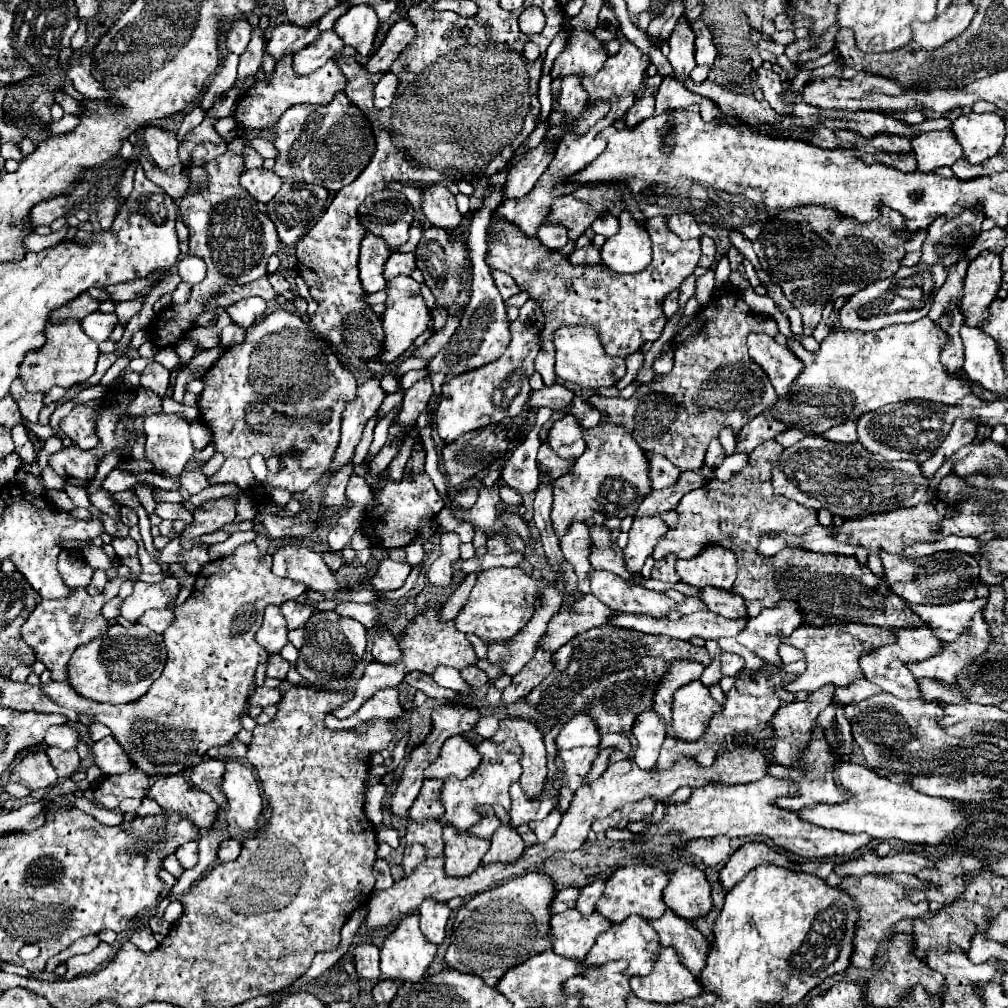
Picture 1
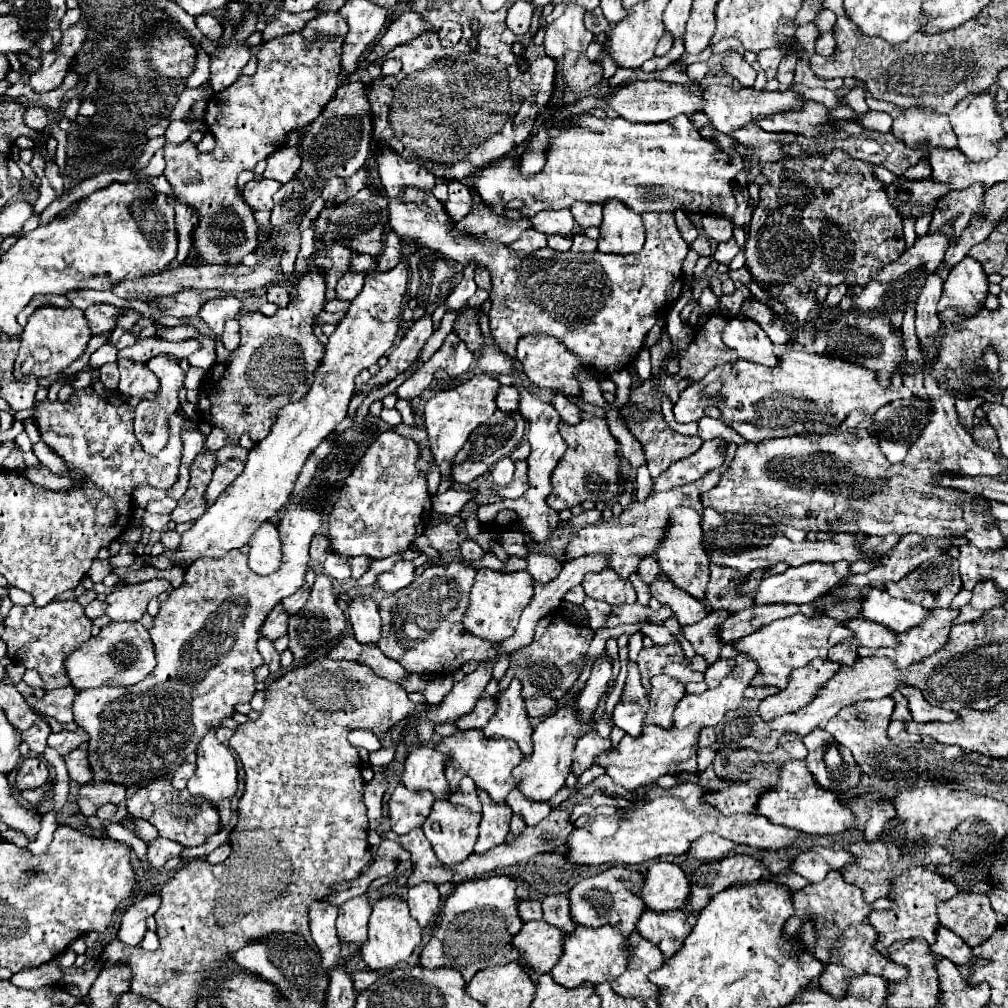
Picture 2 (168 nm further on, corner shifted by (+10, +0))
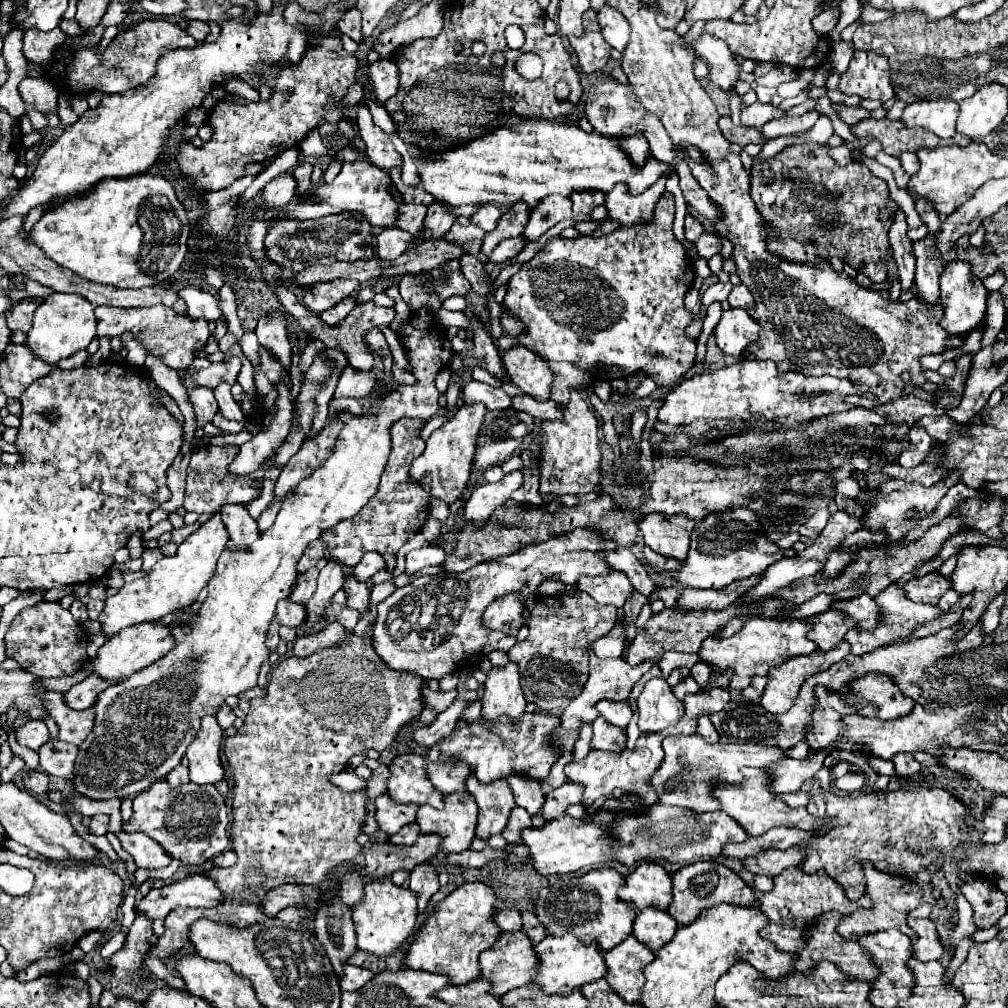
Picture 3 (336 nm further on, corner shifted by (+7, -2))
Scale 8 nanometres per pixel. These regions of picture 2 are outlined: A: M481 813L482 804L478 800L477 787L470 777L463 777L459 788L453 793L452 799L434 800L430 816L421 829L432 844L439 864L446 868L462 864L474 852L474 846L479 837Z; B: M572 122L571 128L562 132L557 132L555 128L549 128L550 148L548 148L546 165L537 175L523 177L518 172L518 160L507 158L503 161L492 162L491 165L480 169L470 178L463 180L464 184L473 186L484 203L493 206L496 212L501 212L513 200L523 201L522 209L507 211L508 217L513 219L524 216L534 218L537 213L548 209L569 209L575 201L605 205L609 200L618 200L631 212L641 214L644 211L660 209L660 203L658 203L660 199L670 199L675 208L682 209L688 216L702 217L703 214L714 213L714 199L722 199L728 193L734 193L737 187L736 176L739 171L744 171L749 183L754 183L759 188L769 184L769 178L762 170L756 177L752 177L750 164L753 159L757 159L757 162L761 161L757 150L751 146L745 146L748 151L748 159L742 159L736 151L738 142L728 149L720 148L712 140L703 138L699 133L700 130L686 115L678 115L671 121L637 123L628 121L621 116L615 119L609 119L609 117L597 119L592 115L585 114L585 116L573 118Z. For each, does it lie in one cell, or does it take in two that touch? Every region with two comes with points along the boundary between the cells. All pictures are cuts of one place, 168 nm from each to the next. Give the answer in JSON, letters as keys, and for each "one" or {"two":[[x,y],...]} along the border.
{"A":{"two":[[451,799],[454,804],[462,805],[470,811],[480,814]]},"B":"one"}

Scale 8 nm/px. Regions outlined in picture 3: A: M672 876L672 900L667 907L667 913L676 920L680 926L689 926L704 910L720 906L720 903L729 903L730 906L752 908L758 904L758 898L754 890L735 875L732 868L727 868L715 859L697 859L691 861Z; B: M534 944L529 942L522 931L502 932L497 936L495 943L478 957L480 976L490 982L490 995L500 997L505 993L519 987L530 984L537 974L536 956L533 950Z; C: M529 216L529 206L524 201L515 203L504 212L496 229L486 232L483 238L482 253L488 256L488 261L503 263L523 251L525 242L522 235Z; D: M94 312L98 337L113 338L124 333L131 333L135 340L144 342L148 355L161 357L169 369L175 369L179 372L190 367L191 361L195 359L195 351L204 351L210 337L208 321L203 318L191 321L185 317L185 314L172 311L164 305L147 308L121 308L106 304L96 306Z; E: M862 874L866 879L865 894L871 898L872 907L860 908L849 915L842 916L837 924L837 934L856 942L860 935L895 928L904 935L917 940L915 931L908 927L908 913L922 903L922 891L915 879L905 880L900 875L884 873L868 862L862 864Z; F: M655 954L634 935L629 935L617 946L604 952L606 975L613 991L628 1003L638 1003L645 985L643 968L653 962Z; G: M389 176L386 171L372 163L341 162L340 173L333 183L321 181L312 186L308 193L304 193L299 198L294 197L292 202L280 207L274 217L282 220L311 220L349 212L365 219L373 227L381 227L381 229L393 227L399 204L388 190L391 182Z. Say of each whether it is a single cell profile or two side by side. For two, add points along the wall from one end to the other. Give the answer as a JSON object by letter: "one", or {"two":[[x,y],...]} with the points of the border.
{"A":"one","B":"one","C":{"two":[[521,236],[507,237],[500,241],[490,251],[488,256]]},"D":"one","E":"one","F":"one","G":"one"}

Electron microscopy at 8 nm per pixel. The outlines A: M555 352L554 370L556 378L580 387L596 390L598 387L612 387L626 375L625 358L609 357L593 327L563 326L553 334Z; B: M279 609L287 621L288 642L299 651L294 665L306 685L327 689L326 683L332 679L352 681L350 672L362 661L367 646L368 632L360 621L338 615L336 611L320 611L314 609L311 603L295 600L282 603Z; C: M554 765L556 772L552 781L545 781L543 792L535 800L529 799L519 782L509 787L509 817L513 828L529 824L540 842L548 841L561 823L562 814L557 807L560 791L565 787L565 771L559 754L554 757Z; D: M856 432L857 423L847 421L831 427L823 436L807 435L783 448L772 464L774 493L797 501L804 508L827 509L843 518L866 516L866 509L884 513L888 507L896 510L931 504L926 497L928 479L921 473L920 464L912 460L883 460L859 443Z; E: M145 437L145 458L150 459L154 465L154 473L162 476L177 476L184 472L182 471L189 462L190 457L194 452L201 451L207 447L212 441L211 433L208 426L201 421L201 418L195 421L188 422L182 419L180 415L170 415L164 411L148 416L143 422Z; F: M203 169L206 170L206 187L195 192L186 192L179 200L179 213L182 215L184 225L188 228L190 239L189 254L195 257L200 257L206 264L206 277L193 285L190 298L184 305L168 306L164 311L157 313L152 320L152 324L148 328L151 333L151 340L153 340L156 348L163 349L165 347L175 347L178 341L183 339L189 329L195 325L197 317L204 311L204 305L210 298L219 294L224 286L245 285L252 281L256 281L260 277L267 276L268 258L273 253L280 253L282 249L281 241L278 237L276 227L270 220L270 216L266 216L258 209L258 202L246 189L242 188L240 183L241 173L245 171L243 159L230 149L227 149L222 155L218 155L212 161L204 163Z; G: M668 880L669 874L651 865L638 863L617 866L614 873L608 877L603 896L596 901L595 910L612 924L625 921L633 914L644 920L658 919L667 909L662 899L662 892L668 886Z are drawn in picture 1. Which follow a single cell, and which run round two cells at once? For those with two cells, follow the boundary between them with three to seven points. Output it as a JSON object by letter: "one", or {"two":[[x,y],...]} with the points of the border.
{"A":"one","B":{"two":[[314,609],[304,624],[289,630]]},"C":{"two":[[557,808],[543,816],[529,824]]},"D":{"two":[[823,435],[833,442],[857,441]]},"E":{"two":[[190,423],[189,438],[195,450]]},"F":"one","G":"one"}

